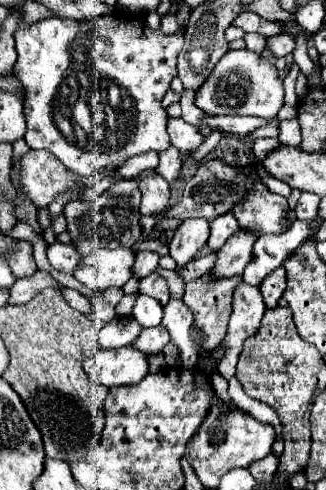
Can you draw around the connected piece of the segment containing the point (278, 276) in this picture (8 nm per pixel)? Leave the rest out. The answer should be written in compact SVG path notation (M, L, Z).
M279 266L277 270L273 270L263 282L261 282L261 294L265 298L267 308L277 308L279 300L285 292L285 282L287 282L287 272L283 266Z

